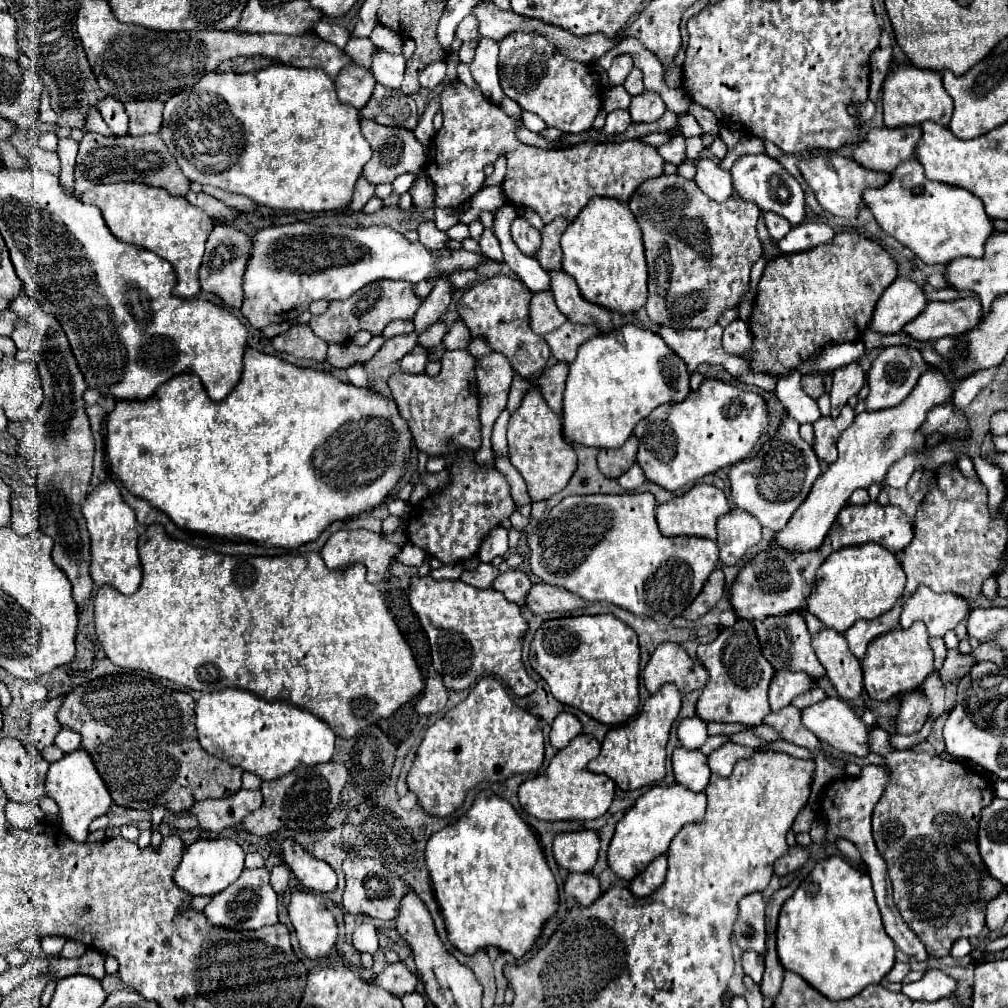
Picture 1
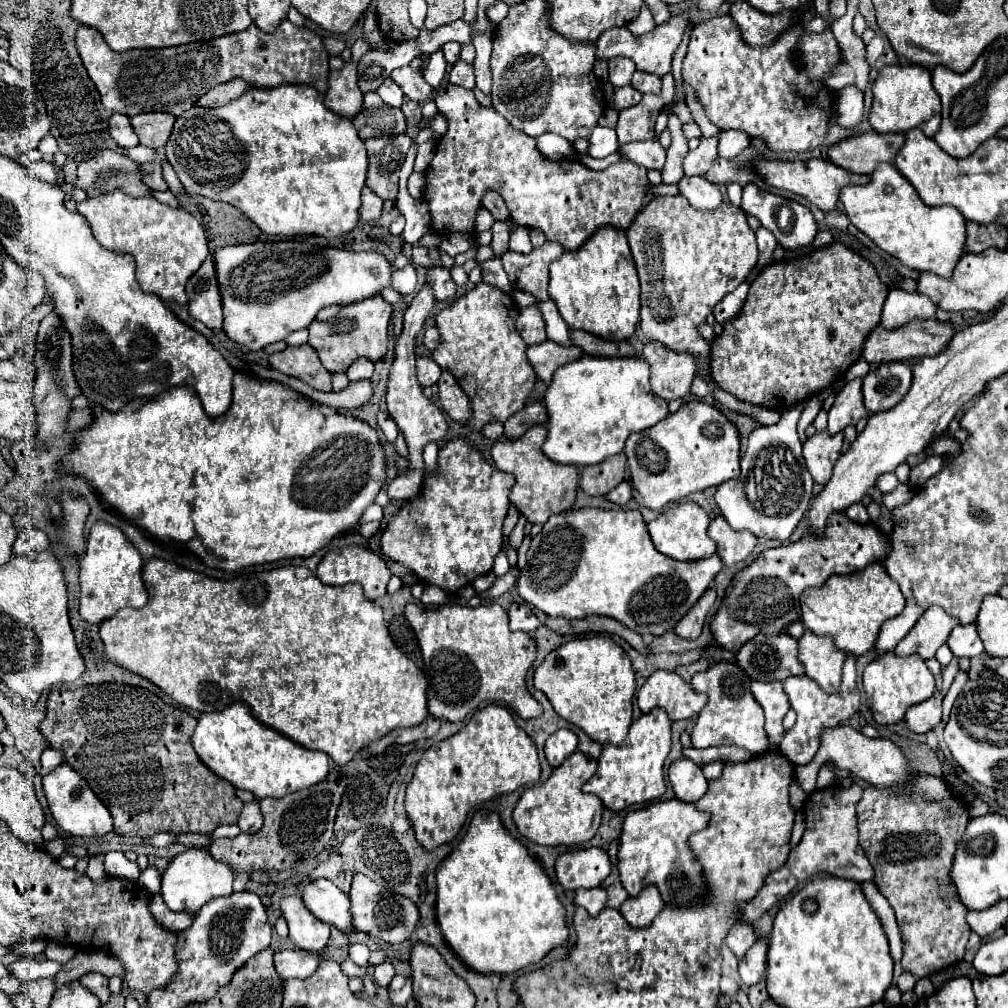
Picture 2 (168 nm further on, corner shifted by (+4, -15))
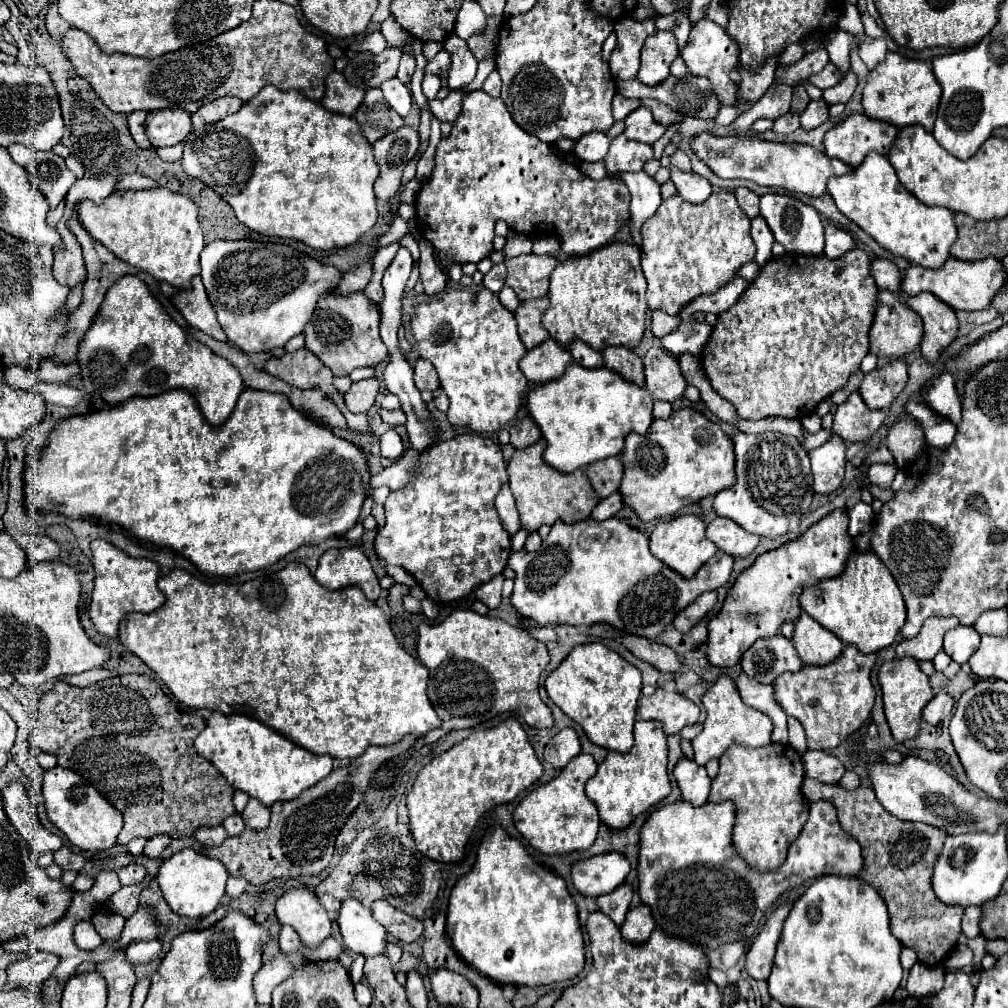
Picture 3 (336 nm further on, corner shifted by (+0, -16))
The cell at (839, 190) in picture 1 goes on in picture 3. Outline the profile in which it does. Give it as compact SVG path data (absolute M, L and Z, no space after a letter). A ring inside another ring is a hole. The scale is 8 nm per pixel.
M705 132L695 142L693 148L697 156L719 176L719 178L745 178L759 186L769 188L783 188L795 194L807 194L821 198L827 194L827 180L831 176L851 174L853 168L843 164L841 160L829 158L827 154L805 146L805 144L781 144L781 142L765 142L757 138L743 138L743 136L729 136L729 138L715 138L713 134Z

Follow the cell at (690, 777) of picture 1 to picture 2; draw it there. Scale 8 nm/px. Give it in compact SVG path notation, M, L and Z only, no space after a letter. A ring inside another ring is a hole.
M681 757L669 767L669 781L675 789L677 799L685 803L697 803L707 791L707 779L699 765Z

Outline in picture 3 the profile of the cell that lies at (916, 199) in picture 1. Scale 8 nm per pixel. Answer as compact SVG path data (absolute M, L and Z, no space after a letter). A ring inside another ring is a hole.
M871 152L861 168L853 170L853 176L837 176L827 184L827 192L833 196L837 208L853 220L863 232L867 232L879 246L889 250L893 256L905 258L911 264L923 268L941 268L951 256L951 246L957 240L957 226L949 208L925 206L921 200L911 196L897 180L895 168L887 156Z

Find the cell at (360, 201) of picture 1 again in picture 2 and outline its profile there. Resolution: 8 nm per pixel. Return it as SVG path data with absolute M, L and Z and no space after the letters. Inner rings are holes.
M365 187L361 201L363 201L361 221L377 221L381 217L381 211L383 211L383 199L377 197L369 187Z

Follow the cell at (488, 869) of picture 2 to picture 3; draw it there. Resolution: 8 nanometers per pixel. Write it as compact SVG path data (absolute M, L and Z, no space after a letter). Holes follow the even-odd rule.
M491 826L483 836L473 868L459 876L447 908L447 936L455 952L479 974L499 984L551 984L575 978L585 964L585 942L577 918L577 906L567 892L567 884L555 872L537 864L519 840L511 838L501 826Z

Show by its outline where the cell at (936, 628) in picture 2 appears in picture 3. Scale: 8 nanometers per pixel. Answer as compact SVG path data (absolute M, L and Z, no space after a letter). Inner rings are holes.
M953 616L929 618L925 620L921 632L915 638L903 640L897 644L897 658L915 658L915 660L933 660L935 654L943 648L943 636L947 630L959 626L959 620Z

